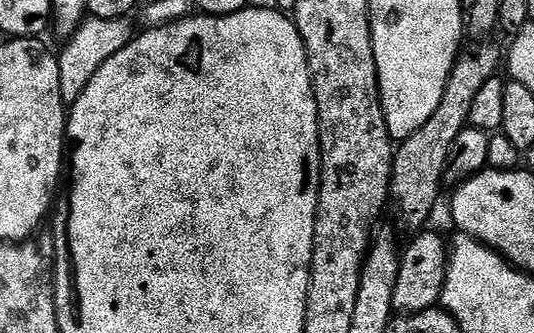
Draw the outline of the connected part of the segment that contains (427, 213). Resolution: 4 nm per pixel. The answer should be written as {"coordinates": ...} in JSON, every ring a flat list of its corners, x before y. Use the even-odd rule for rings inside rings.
{"coordinates":[[480,42,477,48,465,47,461,51,446,82,446,90,442,90,442,102,438,102,438,110,434,110,424,125,414,130,414,134,399,141,395,149,392,157,390,204,396,207,396,216,401,224,399,227,409,228,409,233,421,231,427,225,424,223,431,218,440,200,440,188,445,187,444,171,454,146,454,138,458,138,463,128,469,127,470,106,474,106,478,90,482,90,485,82,490,82,490,78,501,71,502,52,488,43,492,42]]}

